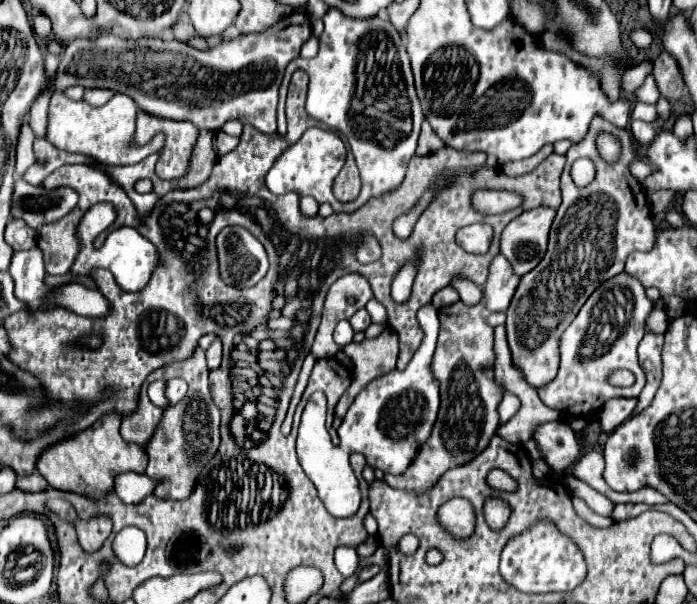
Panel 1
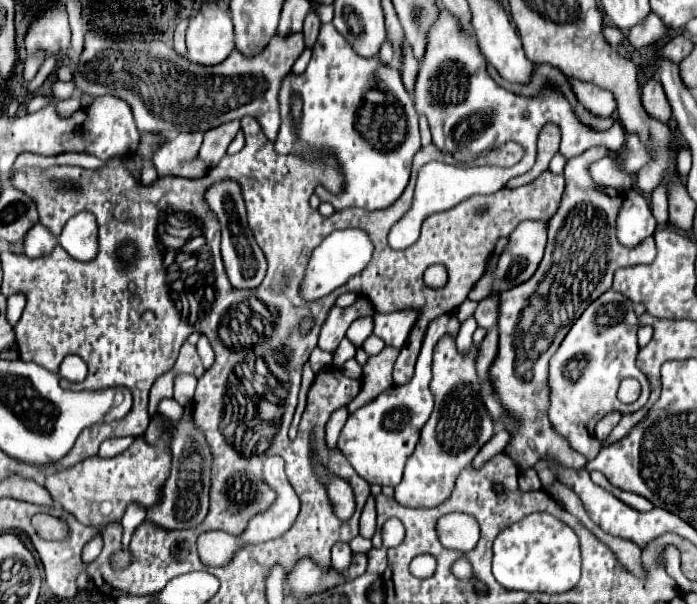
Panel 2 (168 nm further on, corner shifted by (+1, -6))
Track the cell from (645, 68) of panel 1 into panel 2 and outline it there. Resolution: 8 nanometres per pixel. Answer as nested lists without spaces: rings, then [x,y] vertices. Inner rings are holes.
[[[571,79],[571,85],[573,85],[579,101],[589,111],[593,111],[593,113],[597,113],[601,117],[607,117],[607,115],[611,115],[615,111],[617,101],[615,101],[611,91],[603,91],[593,83],[583,83],[583,81],[577,81],[577,79]]]

